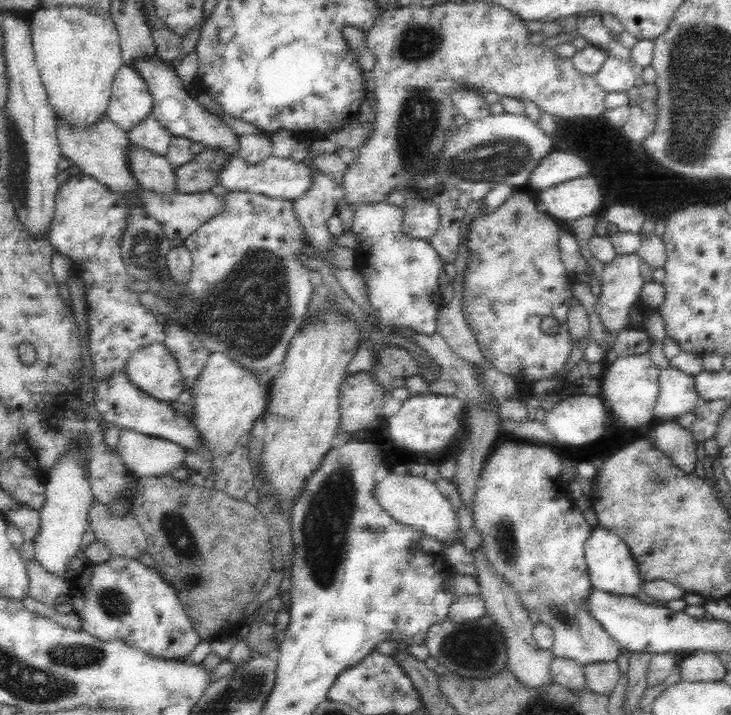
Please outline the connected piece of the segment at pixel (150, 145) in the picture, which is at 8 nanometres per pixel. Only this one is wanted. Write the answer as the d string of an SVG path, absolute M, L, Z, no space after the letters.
M153 115L146 116L146 120L142 120L140 124L131 126L127 133L131 144L162 156L165 156L172 137Z

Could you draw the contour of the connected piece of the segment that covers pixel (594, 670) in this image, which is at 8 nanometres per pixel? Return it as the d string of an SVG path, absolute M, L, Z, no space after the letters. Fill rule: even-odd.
M598 661L583 666L585 685L596 694L608 695L620 678L616 661Z

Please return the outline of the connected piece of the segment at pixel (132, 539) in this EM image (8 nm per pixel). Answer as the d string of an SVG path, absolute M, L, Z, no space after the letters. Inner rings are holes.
M96 502L92 503L88 509L87 521L89 522L88 527L94 532L96 540L101 542L111 555L138 559L143 553L147 552L148 543L145 532L131 513L118 515L112 513L107 504Z

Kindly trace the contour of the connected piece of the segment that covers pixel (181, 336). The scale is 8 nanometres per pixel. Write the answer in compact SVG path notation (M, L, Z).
M170 321L162 328L163 344L176 356L180 373L185 379L185 392L192 397L192 386L206 366L210 351L196 339L192 331L182 329L178 322Z

